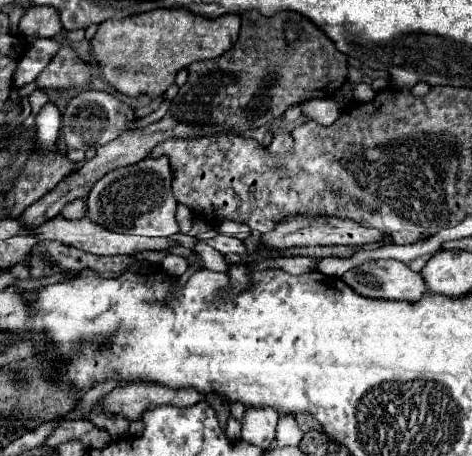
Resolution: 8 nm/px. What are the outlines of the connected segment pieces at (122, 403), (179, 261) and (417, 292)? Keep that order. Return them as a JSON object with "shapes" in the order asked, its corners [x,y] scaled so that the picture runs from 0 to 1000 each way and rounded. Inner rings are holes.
{"shapes":[[[[265,844],[231,857],[210,884],[222,906],[261,910],[273,923],[294,923],[307,901],[367,888],[367,893],[400,893],[422,884],[430,871],[409,862],[409,853],[383,853],[383,862],[367,853],[341,853],[341,844]]],[[[350,564],[345,572],[345,590],[362,603],[362,607],[383,607],[396,594],[396,568],[388,564]]],[[[837,568],[773,572],[761,586],[739,590],[727,603],[727,616],[744,625],[748,638],[790,656],[883,660],[905,638],[888,599]]]]}

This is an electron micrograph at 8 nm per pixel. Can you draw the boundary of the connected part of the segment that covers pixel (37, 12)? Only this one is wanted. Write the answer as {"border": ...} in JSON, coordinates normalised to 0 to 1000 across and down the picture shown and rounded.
{"border":[[[66,11],[40,50],[40,72],[53,81],[61,77],[117,81],[129,68],[133,68],[133,55],[121,20],[100,11]]]}

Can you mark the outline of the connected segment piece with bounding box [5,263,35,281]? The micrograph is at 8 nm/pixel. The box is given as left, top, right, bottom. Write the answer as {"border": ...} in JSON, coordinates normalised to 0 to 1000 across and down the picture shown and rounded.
{"border":[[[57,577],[23,581],[23,586],[15,586],[11,594],[15,594],[15,599],[23,599],[28,607],[36,607],[36,612],[49,612],[49,616],[70,616],[70,612],[74,612],[74,607],[61,607],[66,599],[61,599],[61,581],[57,581]]]}

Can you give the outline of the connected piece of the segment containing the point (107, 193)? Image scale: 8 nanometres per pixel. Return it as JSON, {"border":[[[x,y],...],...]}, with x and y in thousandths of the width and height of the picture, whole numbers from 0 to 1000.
{"border":[[[316,344],[286,362],[231,375],[189,419],[184,458],[189,480],[239,511],[303,515],[303,520],[362,520],[379,511],[371,485],[371,432],[362,423],[362,366],[354,344]]]}

